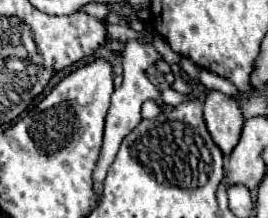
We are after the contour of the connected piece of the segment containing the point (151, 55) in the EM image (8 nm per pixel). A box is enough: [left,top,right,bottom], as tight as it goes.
[93,40,173,198]

